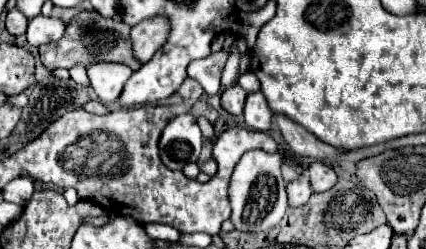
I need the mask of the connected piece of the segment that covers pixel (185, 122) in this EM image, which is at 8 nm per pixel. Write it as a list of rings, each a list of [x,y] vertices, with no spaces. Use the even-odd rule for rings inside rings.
[[[192,113],[174,117],[166,125],[166,129],[162,131],[162,137],[160,137],[160,157],[162,157],[164,165],[170,167],[170,169],[182,169],[188,163],[196,163],[198,155],[200,155],[200,147],[202,147],[202,133],[200,133],[200,127],[198,127],[196,117]]]

